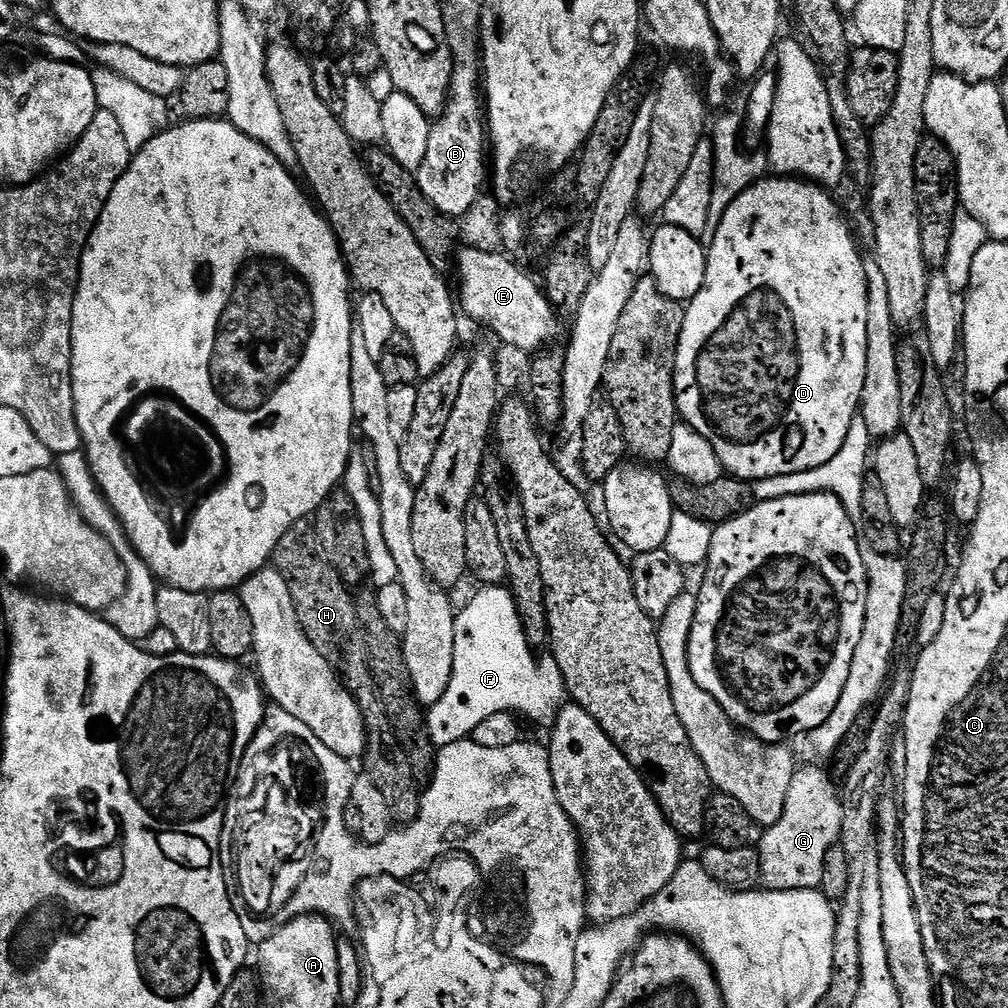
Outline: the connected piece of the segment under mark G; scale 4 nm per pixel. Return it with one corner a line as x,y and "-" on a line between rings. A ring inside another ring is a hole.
808,764
797,767
794,778
790,778
790,791
786,793
786,810
782,810
782,818
769,828
763,829
758,851
760,854
760,884
770,891
785,892
795,888
819,889
822,882
822,866
826,862
826,854
837,847
842,830
842,796
832,786
827,774
820,768

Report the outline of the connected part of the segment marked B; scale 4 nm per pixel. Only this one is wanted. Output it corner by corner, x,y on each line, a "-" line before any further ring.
452,34
448,37
448,45
452,51
452,81
448,101
443,113
435,117
430,134
430,146
426,146
426,158
414,175
422,194
430,198
430,202
442,215
461,218
474,206
475,200
482,196
485,191
484,184
486,188
486,104
482,99
482,53
479,35

